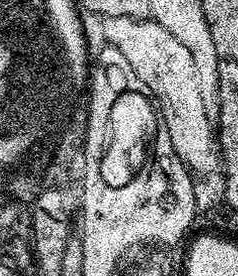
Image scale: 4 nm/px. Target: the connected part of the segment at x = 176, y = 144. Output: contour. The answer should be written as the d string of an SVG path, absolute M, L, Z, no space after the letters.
M106 17L103 18L102 25L103 40L122 51L130 73L141 81L139 84L154 98L162 118L162 129L168 132L168 141L172 144L171 152L193 174L212 173L215 169L217 172L222 165L218 133L213 118L212 121L208 118L211 117L210 111L202 99L198 70L194 67L190 50L183 43L178 43L178 39L174 39L166 27L151 19Z

